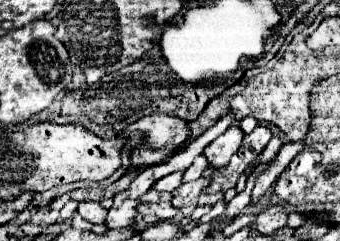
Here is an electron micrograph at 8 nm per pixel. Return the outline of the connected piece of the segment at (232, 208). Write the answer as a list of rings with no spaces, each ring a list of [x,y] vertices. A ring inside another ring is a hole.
[[[264,164],[264,166],[260,166],[252,176],[249,176],[246,182],[246,188],[243,190],[243,192],[237,194],[227,205],[226,211],[224,212],[223,219],[232,219],[235,218],[237,215],[243,210],[251,200],[251,192],[252,188],[254,187],[254,178],[266,168],[268,164]]]

